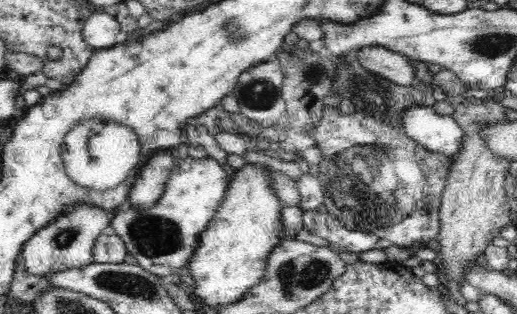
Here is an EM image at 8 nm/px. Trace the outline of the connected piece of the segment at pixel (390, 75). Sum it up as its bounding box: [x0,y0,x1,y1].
[357,47,418,86]

